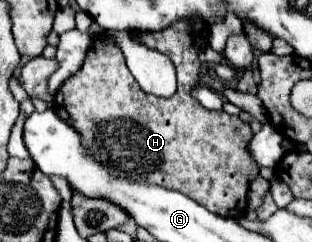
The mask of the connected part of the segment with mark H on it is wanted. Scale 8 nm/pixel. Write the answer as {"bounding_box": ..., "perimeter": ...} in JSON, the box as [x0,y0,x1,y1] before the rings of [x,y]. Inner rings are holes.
{"bounding_box":[53,20,259,218],"perimeter":[[[179,20],[179,24],[165,28],[163,32],[153,32],[147,36],[137,36],[149,48],[155,48],[171,58],[177,68],[177,92],[171,98],[159,98],[145,94],[135,78],[131,76],[125,56],[121,48],[107,38],[107,34],[99,34],[93,38],[93,44],[87,52],[83,66],[63,82],[57,90],[57,100],[53,100],[53,110],[67,124],[71,124],[79,134],[83,148],[95,156],[99,164],[103,164],[113,174],[129,174],[131,180],[147,180],[151,184],[163,186],[171,190],[179,190],[185,196],[193,198],[197,204],[205,206],[209,212],[219,216],[241,218],[247,212],[247,192],[249,178],[259,174],[259,166],[253,162],[247,152],[247,144],[253,136],[251,126],[241,122],[239,116],[231,116],[225,110],[207,110],[197,100],[191,98],[189,90],[199,84],[199,68],[201,62],[197,58],[199,50],[207,44],[209,28],[201,20]]]}

